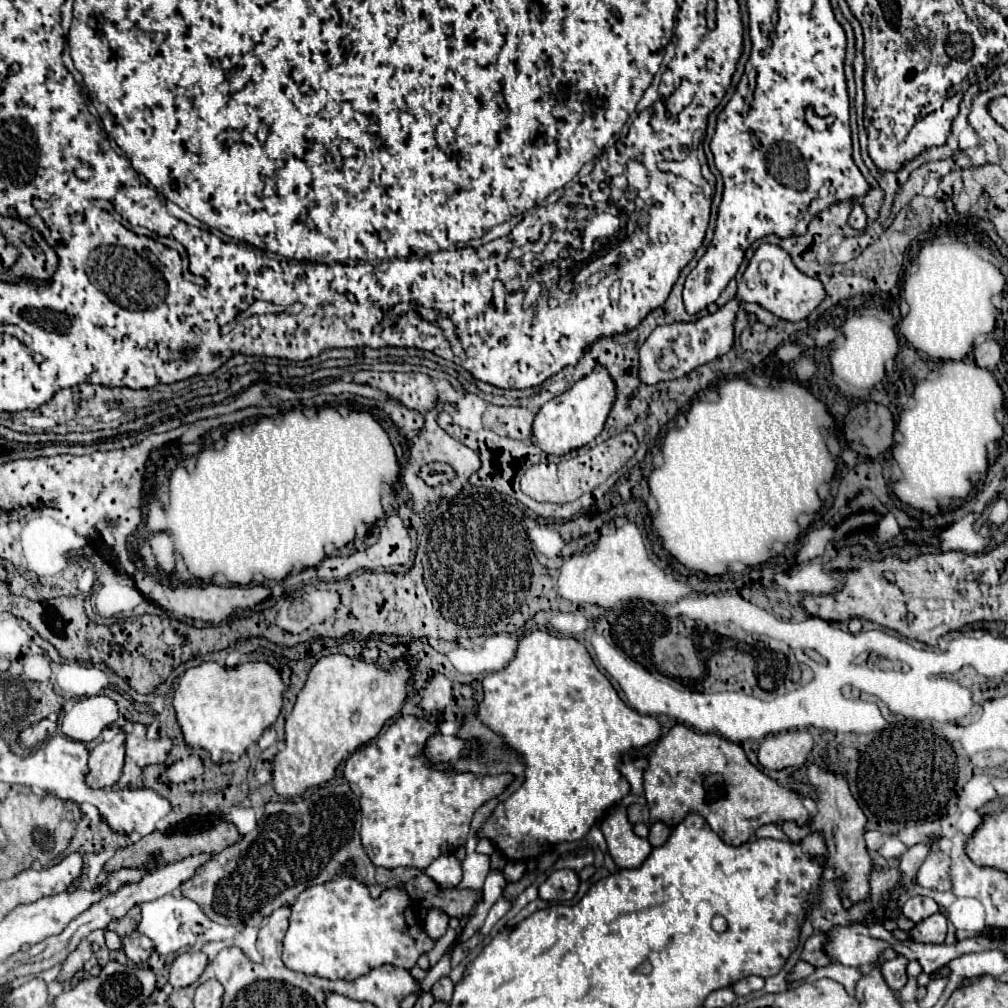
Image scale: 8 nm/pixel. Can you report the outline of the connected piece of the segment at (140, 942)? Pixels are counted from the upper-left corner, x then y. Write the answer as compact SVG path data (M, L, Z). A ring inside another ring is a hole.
M134 930L128 936L122 936L122 948L124 948L126 956L132 962L136 962L136 964L146 964L150 954L152 954L152 942L150 942L150 938L140 934L138 930Z

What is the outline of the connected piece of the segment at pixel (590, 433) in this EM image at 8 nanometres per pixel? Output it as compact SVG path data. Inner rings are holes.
M596 366L588 376L580 378L570 390L546 402L534 418L532 442L548 454L566 454L592 442L604 428L604 422L616 400L616 382L606 368Z

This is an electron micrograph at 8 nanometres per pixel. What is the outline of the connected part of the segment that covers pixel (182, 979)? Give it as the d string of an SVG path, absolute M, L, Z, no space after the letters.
M190 950L190 952L180 954L170 968L170 984L174 988L176 986L184 988L184 986L196 982L200 978L200 974L204 972L206 964L208 964L208 956L200 950Z

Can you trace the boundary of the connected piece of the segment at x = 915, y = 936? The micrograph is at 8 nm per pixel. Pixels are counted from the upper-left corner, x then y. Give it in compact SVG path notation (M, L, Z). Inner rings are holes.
M936 912L932 916L928 916L926 920L918 922L908 934L910 934L910 940L914 942L920 942L920 944L944 944L946 940L946 916Z

